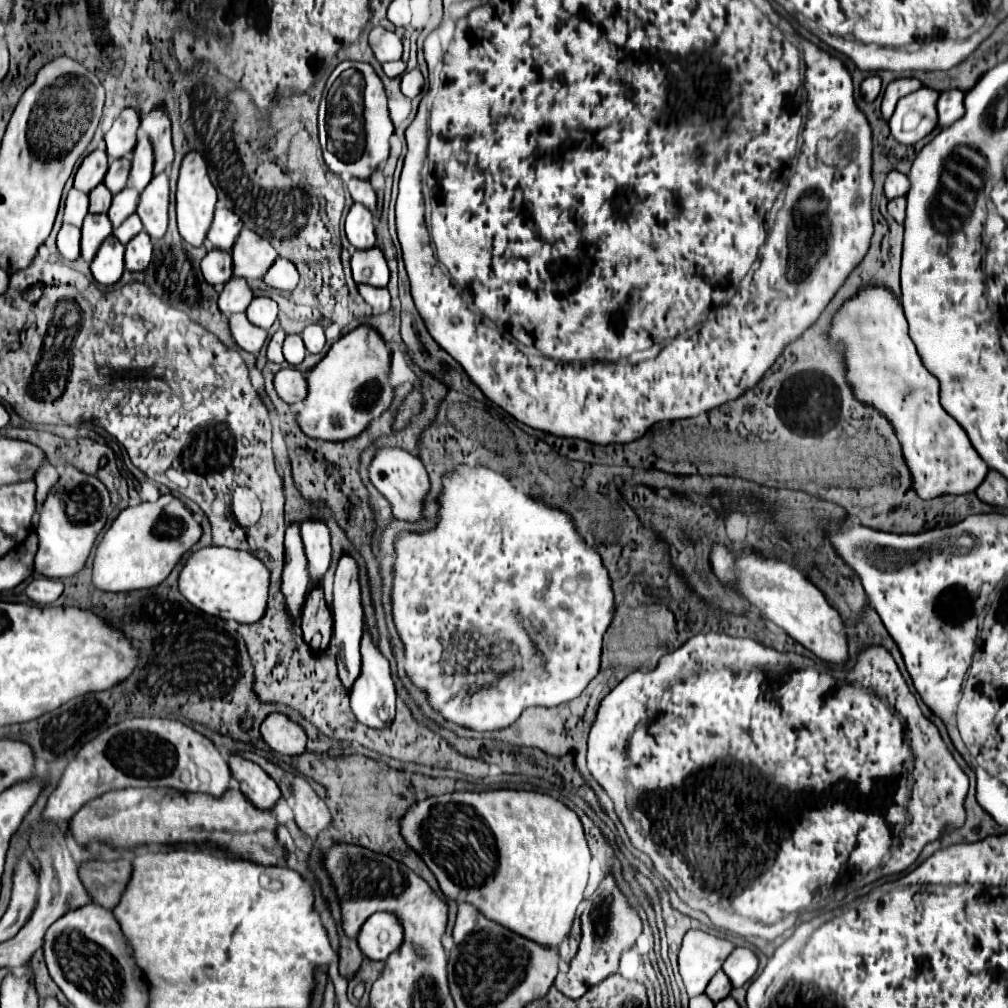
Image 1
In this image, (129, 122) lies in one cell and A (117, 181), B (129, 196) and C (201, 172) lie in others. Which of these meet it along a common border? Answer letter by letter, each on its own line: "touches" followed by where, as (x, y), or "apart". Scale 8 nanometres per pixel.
A: touches (121, 157)
B: apart
C: apart

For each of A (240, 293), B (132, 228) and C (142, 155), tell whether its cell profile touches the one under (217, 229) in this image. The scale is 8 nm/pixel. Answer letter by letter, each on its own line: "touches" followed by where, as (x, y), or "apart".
A: apart
B: apart
C: apart

